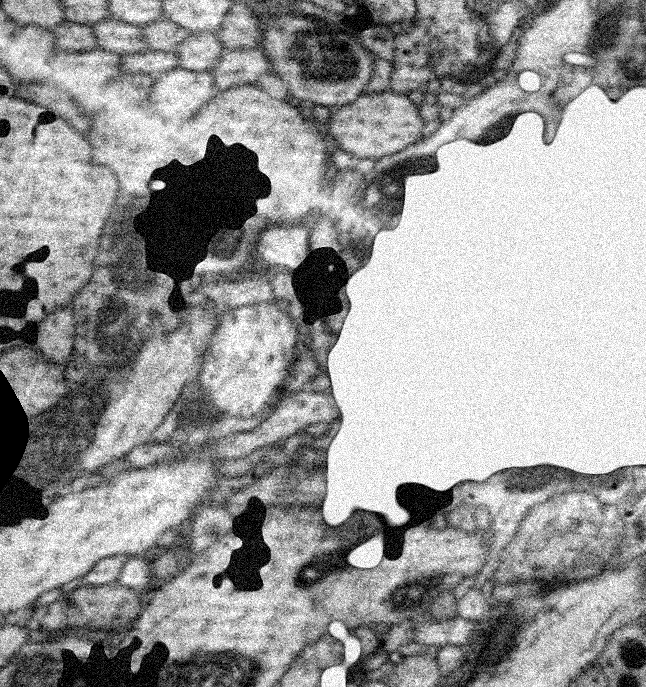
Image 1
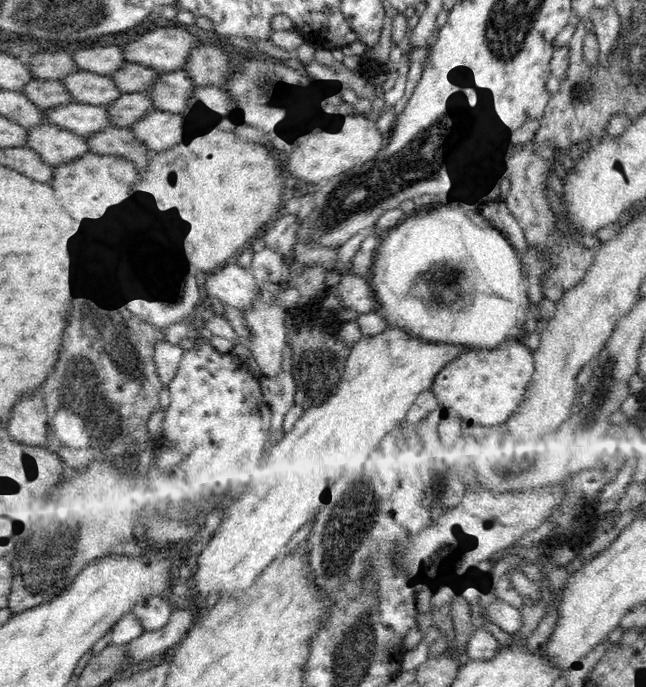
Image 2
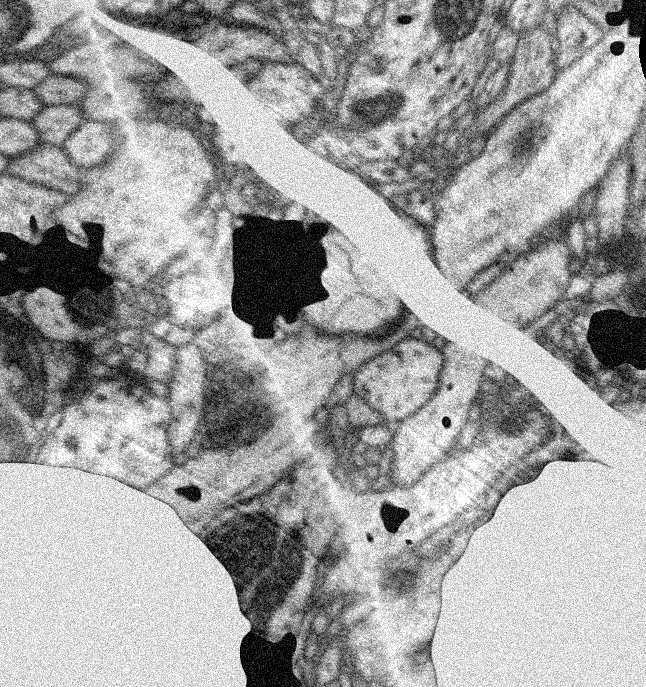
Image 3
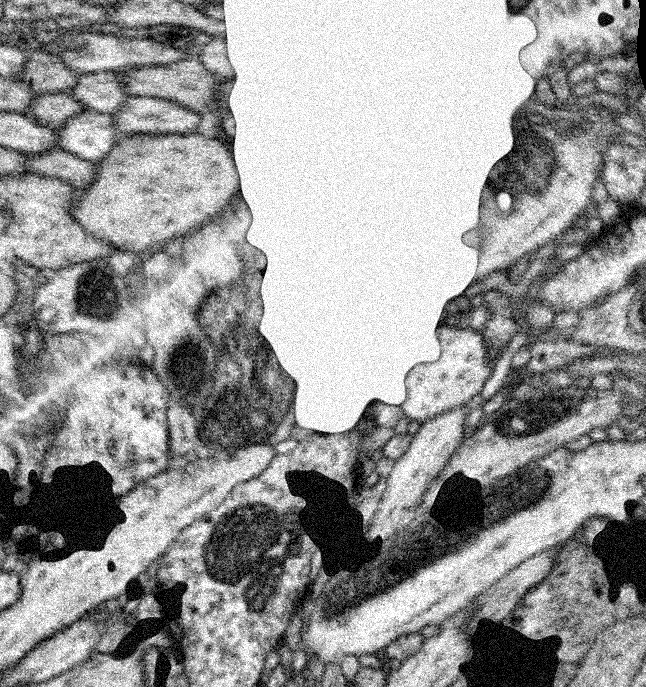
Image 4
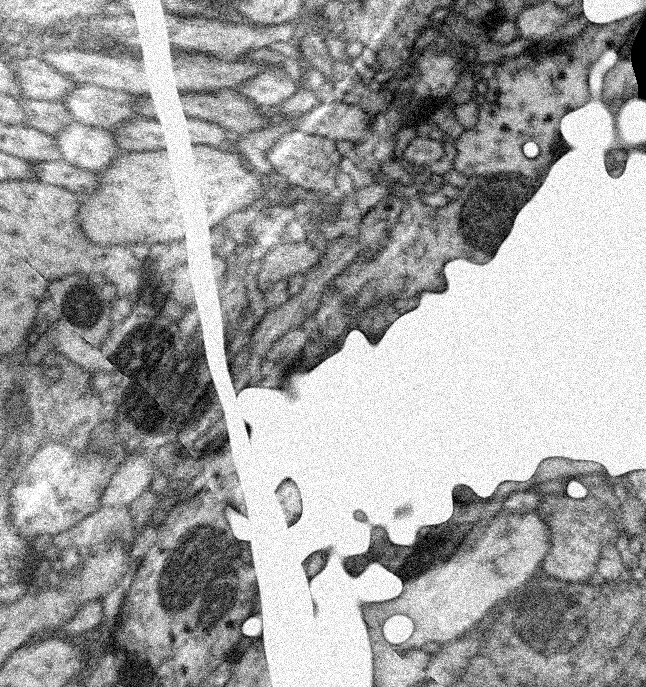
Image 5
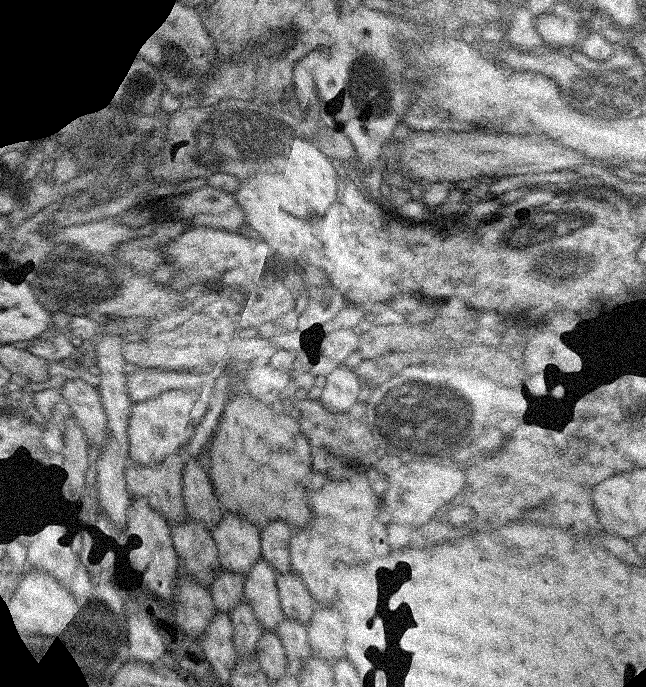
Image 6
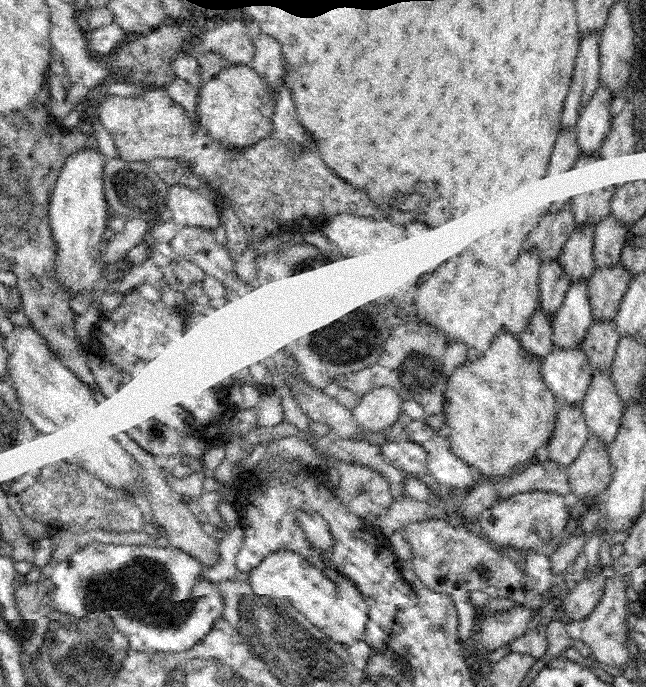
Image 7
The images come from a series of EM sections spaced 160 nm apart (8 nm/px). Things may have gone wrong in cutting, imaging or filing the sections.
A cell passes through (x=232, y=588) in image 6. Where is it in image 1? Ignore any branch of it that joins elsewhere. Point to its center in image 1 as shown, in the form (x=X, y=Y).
(x=149, y=63)

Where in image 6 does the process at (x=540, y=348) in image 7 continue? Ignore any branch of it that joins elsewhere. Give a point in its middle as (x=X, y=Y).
(x=274, y=544)

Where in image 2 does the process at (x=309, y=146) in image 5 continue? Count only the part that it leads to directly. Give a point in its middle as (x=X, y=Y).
(x=351, y=141)

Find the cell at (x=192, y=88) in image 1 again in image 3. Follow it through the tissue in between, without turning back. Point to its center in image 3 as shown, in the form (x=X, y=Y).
(x=92, y=144)

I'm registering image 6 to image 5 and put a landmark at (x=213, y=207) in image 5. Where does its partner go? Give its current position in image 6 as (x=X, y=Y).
(x=272, y=442)

